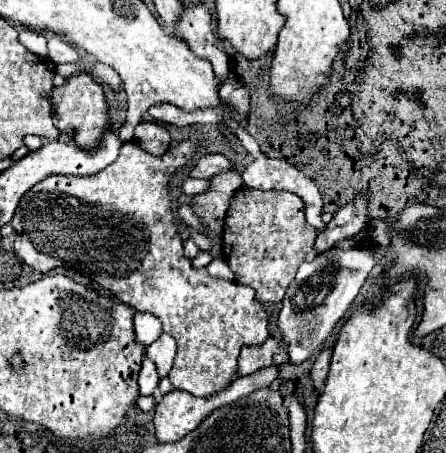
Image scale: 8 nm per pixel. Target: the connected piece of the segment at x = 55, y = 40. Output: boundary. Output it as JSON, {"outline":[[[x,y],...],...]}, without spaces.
{"outline":[[[53,36],[47,40],[47,50],[49,50],[49,60],[53,60],[55,64],[81,60],[81,56],[71,46],[67,46],[59,36]]]}

